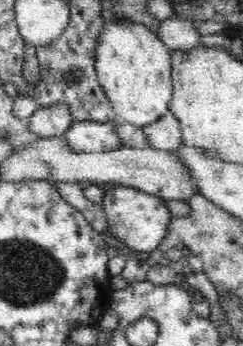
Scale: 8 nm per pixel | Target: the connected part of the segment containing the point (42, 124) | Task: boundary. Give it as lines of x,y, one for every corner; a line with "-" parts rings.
57,102
41,107
27,124
35,136
63,136
76,123
73,115
72,107
67,102

